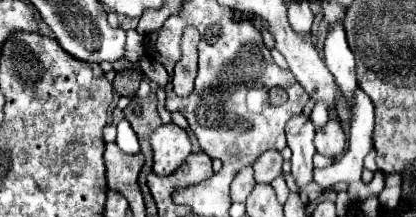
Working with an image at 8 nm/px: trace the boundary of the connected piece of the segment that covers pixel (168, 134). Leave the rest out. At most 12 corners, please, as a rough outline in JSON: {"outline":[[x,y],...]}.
{"outline":[[174,123],[150,135],[152,171],[174,173],[192,151]]}

